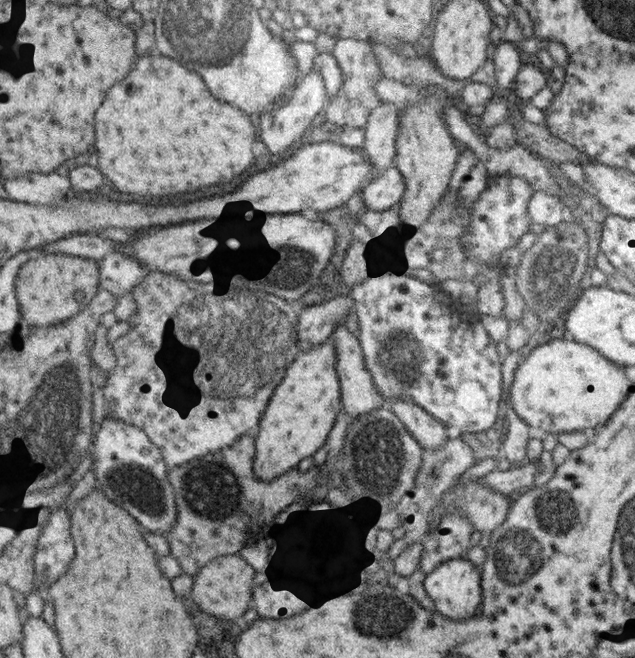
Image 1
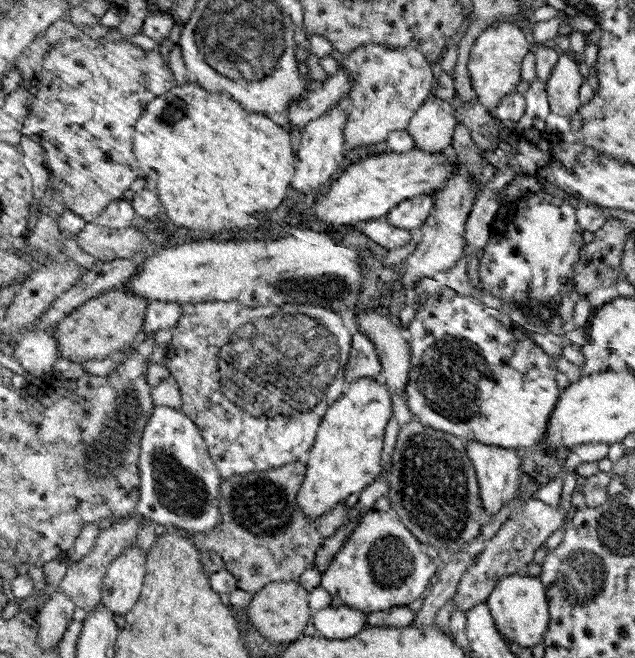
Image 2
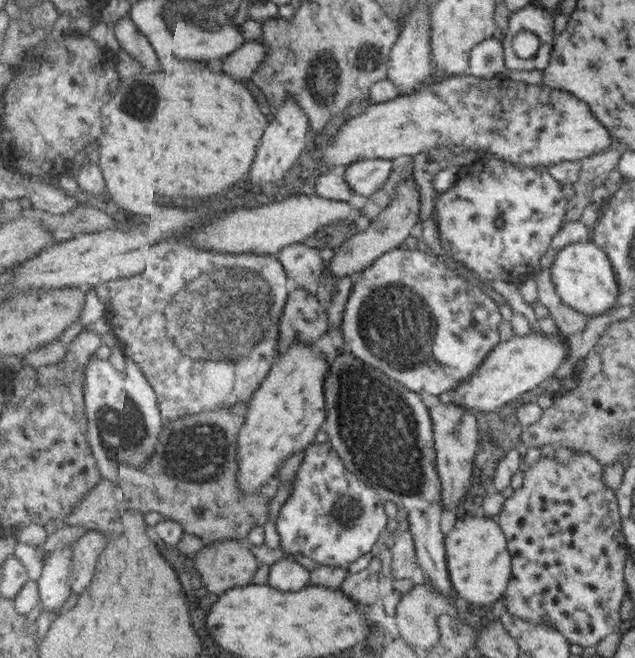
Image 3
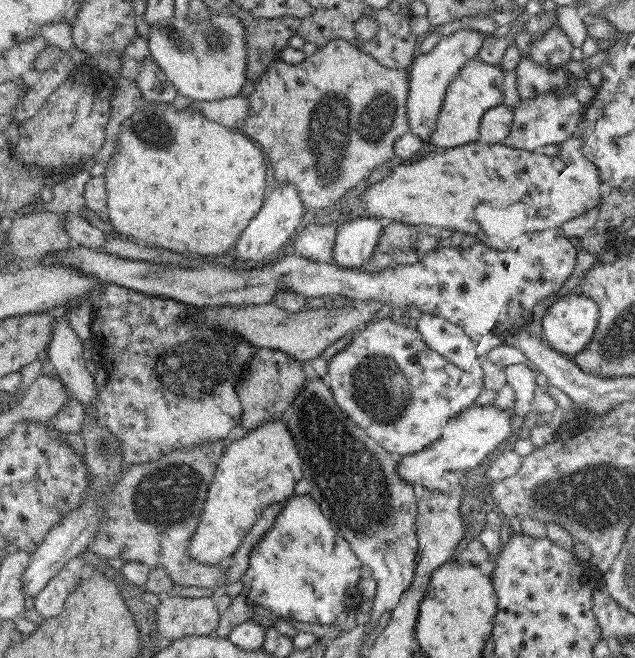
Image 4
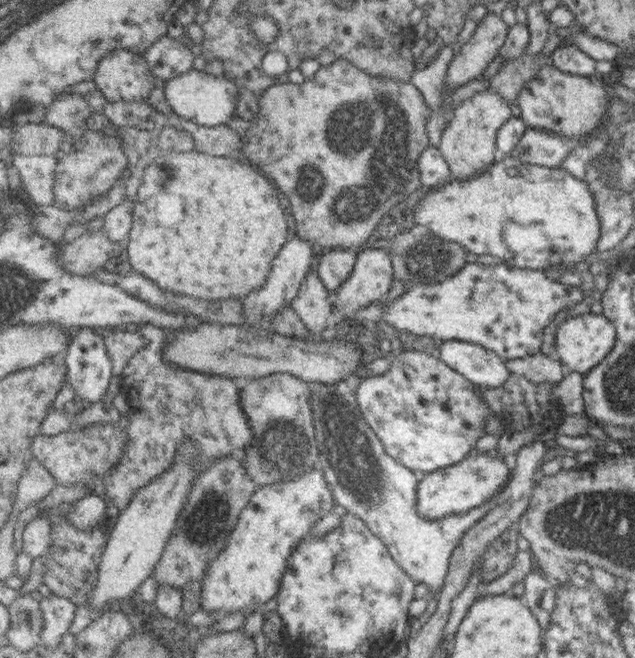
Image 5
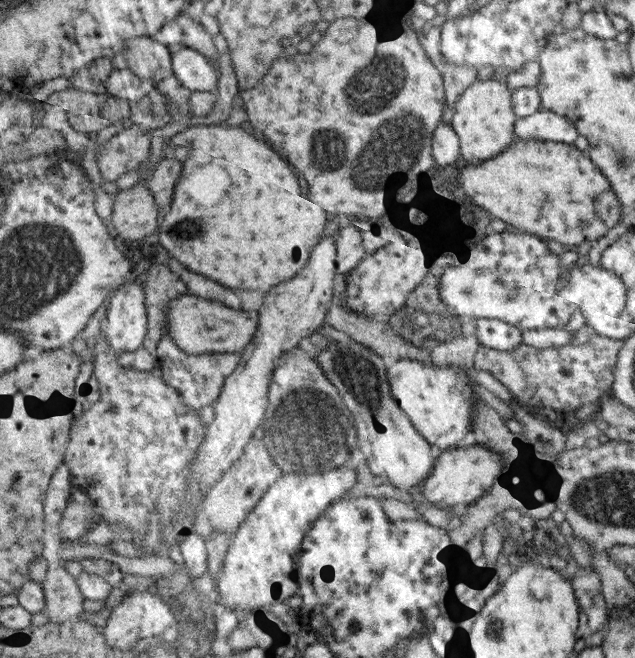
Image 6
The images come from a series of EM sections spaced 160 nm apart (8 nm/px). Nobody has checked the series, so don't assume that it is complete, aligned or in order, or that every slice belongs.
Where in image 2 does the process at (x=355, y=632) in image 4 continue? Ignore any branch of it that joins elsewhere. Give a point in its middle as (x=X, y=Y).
(x=512, y=550)

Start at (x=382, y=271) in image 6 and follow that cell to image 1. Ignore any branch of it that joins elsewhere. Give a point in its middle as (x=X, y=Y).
(x=388, y=191)

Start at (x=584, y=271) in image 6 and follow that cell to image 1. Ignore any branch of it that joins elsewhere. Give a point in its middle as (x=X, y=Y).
(x=616, y=323)

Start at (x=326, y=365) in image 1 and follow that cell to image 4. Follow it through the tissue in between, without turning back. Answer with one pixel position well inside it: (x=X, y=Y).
(x=262, y=468)

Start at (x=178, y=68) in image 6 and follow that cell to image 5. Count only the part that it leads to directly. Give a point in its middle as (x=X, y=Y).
(x=210, y=102)

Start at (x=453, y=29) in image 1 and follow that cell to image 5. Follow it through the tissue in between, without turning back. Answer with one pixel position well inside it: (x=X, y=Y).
(x=469, y=143)

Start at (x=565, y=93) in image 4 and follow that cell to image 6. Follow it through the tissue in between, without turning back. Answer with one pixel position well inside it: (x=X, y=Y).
(x=546, y=125)

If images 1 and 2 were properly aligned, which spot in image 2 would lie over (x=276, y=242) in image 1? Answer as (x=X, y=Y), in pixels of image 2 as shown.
(x=334, y=262)

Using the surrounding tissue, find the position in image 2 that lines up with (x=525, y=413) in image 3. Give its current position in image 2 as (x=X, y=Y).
(x=576, y=469)

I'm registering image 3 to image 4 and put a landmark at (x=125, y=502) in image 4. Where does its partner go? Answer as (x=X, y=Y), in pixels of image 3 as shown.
(x=148, y=460)

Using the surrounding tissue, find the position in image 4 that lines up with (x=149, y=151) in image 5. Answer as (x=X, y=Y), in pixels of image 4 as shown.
(x=134, y=116)

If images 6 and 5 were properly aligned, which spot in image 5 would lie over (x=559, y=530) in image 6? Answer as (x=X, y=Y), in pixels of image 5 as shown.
(x=524, y=557)

